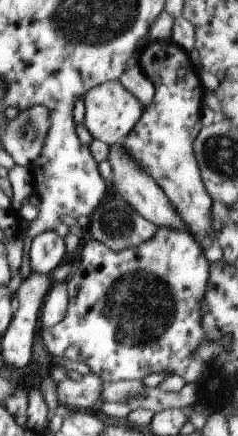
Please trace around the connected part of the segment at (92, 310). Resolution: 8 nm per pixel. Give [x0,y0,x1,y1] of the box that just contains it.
[40,226,208,384]

